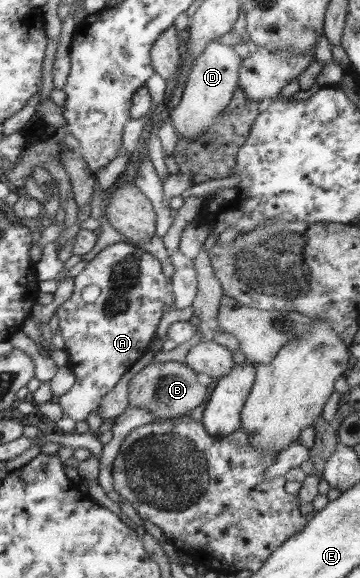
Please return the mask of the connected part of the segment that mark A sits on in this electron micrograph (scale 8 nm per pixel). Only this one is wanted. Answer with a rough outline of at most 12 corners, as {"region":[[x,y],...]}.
{"region":[[103,248],[60,305],[81,422],[176,309],[159,259]]}

